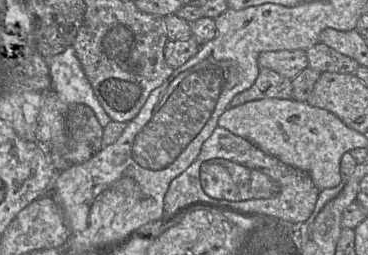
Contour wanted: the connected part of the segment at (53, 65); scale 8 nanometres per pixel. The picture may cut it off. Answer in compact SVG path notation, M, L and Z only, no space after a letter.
M72 46L62 53L45 58L51 77L51 89L67 105L83 104L94 112L102 128L112 120L95 97Z

